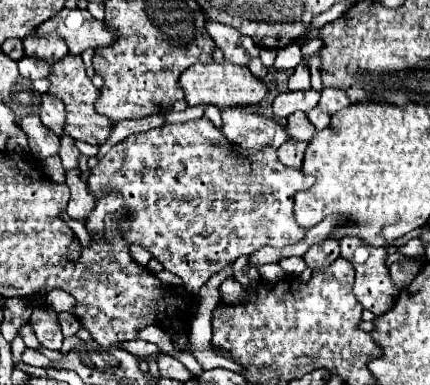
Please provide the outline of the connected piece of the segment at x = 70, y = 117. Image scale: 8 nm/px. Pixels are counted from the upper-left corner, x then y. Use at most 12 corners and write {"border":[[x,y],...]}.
{"border":[[64,55],[48,75],[66,105],[64,133],[104,145],[114,121],[94,111],[98,89],[80,55]]}

